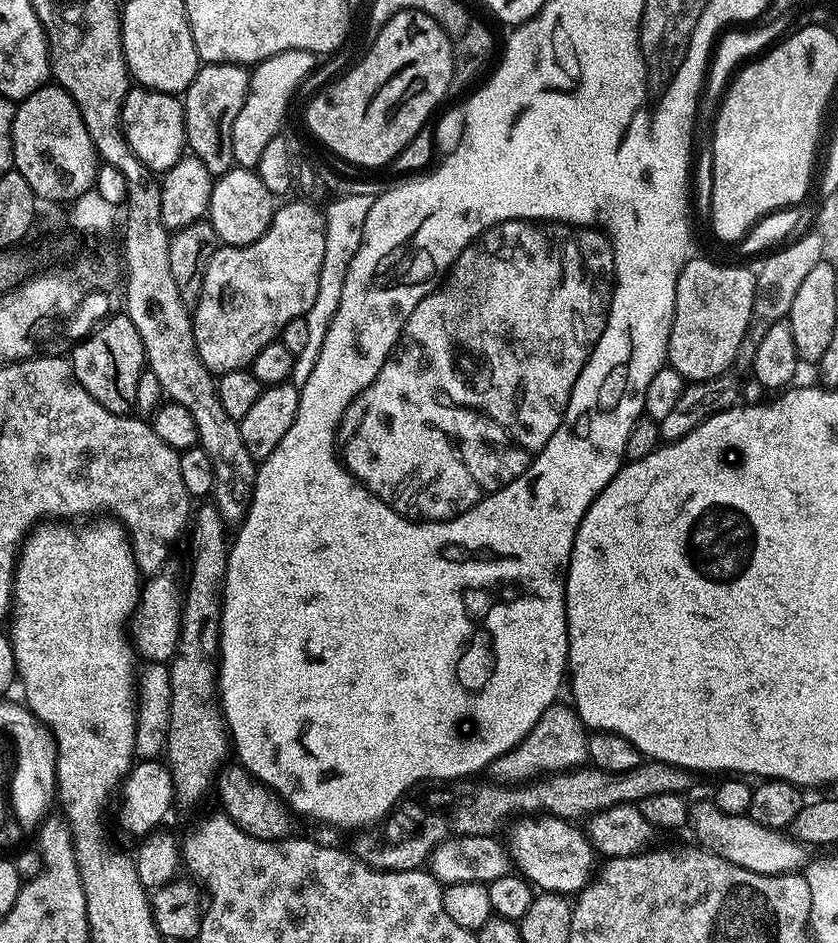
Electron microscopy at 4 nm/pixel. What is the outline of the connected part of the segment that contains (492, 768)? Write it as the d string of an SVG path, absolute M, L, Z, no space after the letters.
M563 702L551 704L542 714L542 718L538 718L534 730L530 730L530 734L522 738L522 742L518 742L509 752L502 754L493 764L488 765L487 775L492 775L497 780L493 780L497 785L524 786L549 774L575 770L588 760L589 733L575 707L565 704Z

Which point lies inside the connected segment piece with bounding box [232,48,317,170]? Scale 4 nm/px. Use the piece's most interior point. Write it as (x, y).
(273, 81)

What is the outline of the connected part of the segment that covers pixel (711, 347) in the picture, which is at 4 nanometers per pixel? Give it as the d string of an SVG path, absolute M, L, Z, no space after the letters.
M696 258L689 259L680 271L667 363L685 381L712 380L733 367L738 346L751 321L755 280L752 268L727 268L712 260Z

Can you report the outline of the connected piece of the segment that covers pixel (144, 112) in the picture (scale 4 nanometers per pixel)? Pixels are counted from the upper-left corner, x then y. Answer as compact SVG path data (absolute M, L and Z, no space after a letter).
M129 87L120 112L124 137L134 154L150 171L163 174L180 161L186 152L184 138L184 105L179 95L153 92L151 88Z

